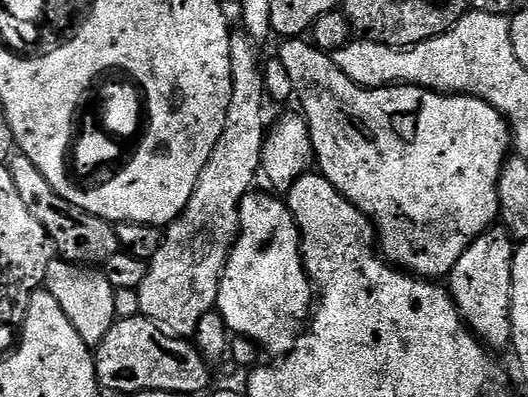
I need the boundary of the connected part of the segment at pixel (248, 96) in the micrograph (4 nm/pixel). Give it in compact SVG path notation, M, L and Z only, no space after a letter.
M243 28L232 30L230 36L230 76L232 91L230 92L230 108L226 112L226 124L222 128L222 136L218 136L218 144L214 144L214 152L202 172L198 176L198 184L194 184L194 192L186 204L186 208L164 230L162 248L148 263L148 275L140 285L140 313L143 317L157 322L165 330L177 336L195 335L198 320L206 316L206 312L216 309L220 281L232 251L232 245L240 237L240 205L244 197L253 189L256 176L261 173L264 141L270 122L264 119L264 105L269 105L268 89L264 83L264 67L257 43Z

